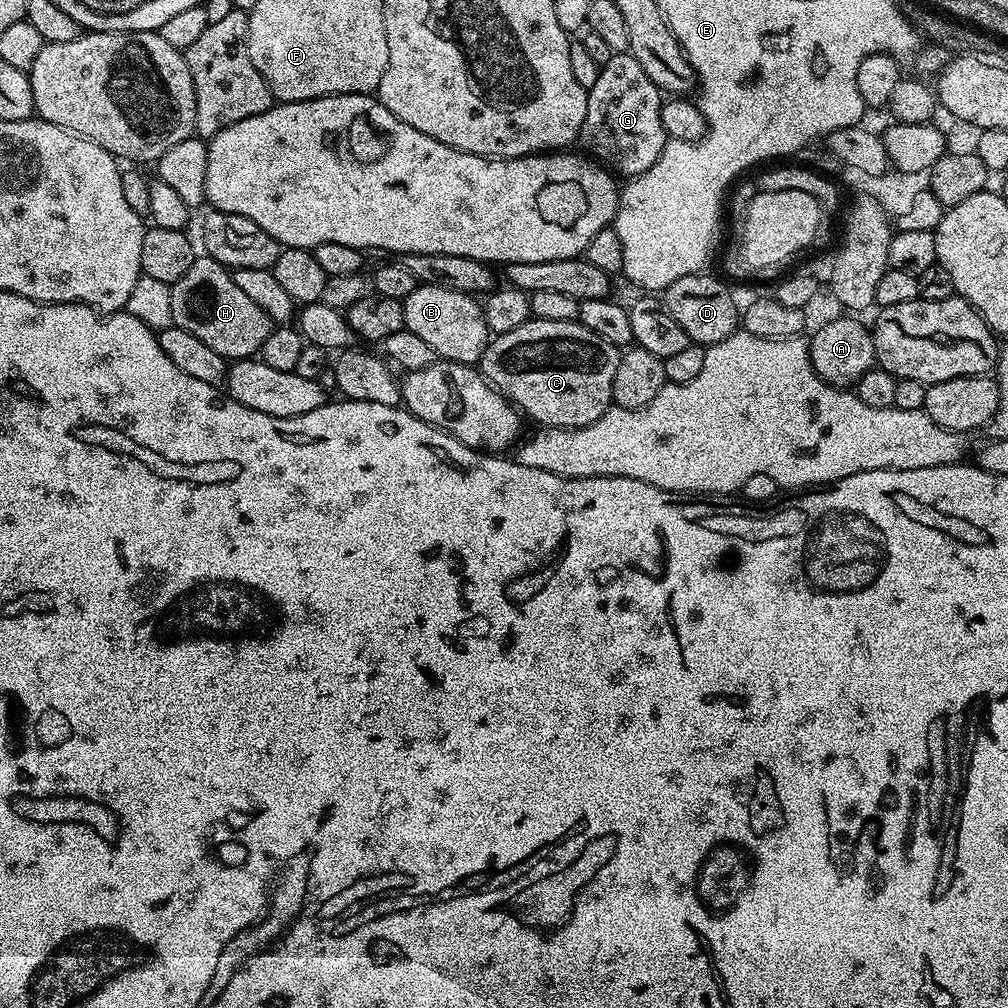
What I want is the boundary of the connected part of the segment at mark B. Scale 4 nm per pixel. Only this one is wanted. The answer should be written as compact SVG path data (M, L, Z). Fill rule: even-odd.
M417 284L402 303L404 326L418 334L418 338L424 339L440 360L452 360L456 364L469 366L479 365L482 354L488 349L490 333L481 301L476 296L467 296L465 292L437 284Z

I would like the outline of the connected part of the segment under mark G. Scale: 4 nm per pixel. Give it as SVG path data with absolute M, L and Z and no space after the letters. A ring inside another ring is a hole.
M629 51L613 52L610 62L601 64L598 82L594 82L594 86L588 89L586 118L582 122L579 147L584 147L583 151L591 159L611 170L617 177L640 176L646 170L650 170L650 166L654 166L654 162L658 162L665 144L669 141L660 117L661 103L660 87L654 82L650 82L646 70L642 70L642 66L638 66L638 58L634 58Z

